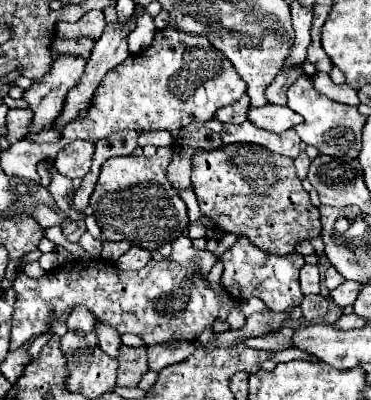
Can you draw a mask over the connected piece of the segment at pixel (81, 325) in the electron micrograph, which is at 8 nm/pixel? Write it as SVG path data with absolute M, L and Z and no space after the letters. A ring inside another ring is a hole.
M76 306L76 310L72 310L72 314L68 314L66 324L70 330L80 330L86 334L86 332L94 330L96 318L92 318L92 312L84 310L84 306Z

